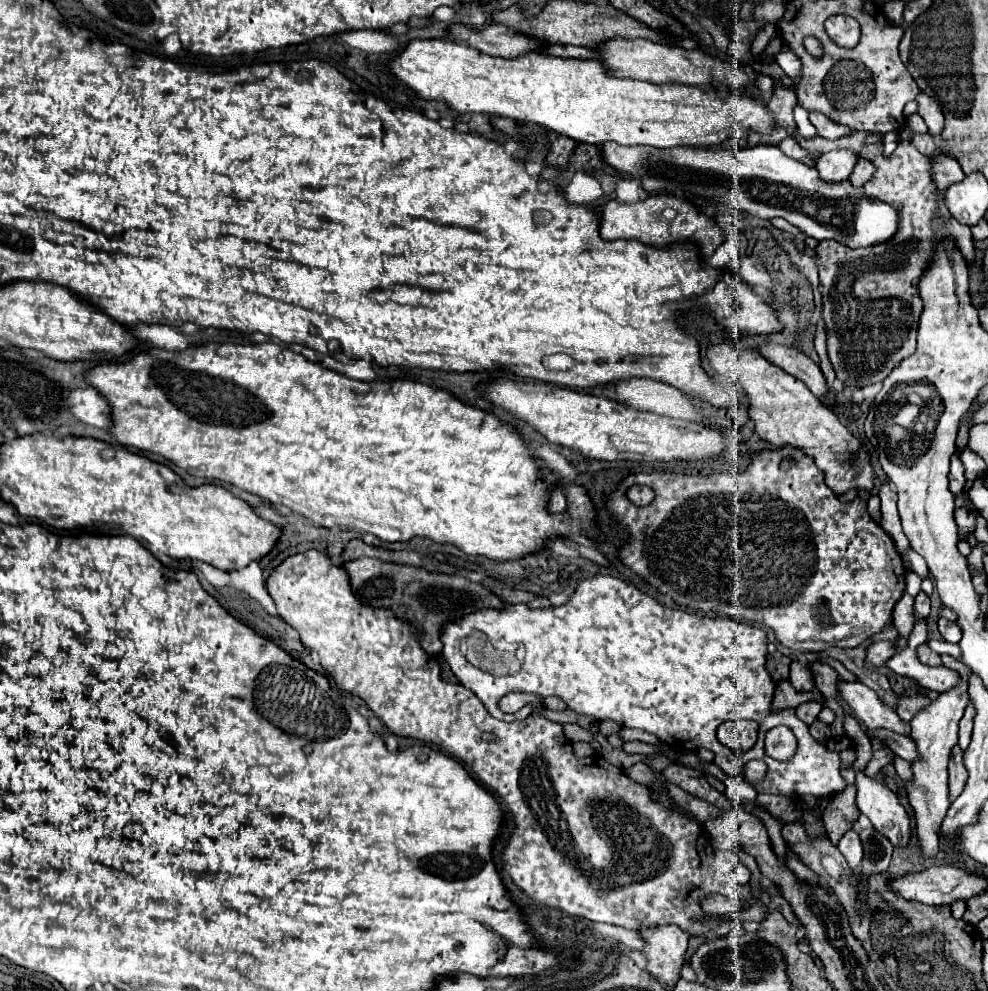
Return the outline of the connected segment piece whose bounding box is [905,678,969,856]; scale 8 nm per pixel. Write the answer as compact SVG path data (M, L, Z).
M959 680L957 686L953 686L947 692L941 692L937 700L933 700L931 704L927 704L925 708L921 708L913 718L911 718L911 738L917 744L917 750L921 752L921 758L917 764L913 764L913 782L905 784L907 796L909 796L909 804L915 810L915 824L917 824L917 836L921 842L921 848L927 856L935 856L939 852L937 844L937 828L941 826L947 808L951 806L949 800L949 786L947 786L947 762L949 762L949 752L951 748L957 744L957 728L959 728L959 720L963 718L963 712L969 704L969 696L967 696L967 680Z

